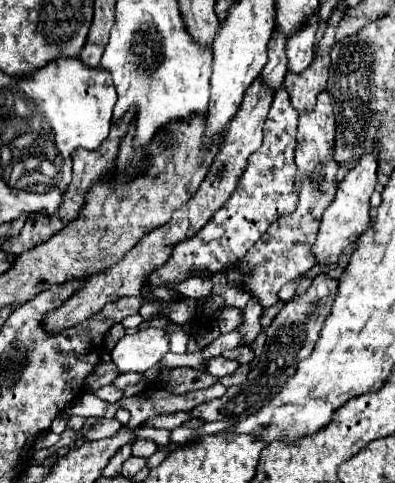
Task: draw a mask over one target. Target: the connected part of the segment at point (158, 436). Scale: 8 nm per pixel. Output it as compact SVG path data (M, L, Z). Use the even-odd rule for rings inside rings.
M144 427L144 431L138 431L138 439L152 439L158 445L166 447L170 441L170 433L168 429L152 429L152 427Z

